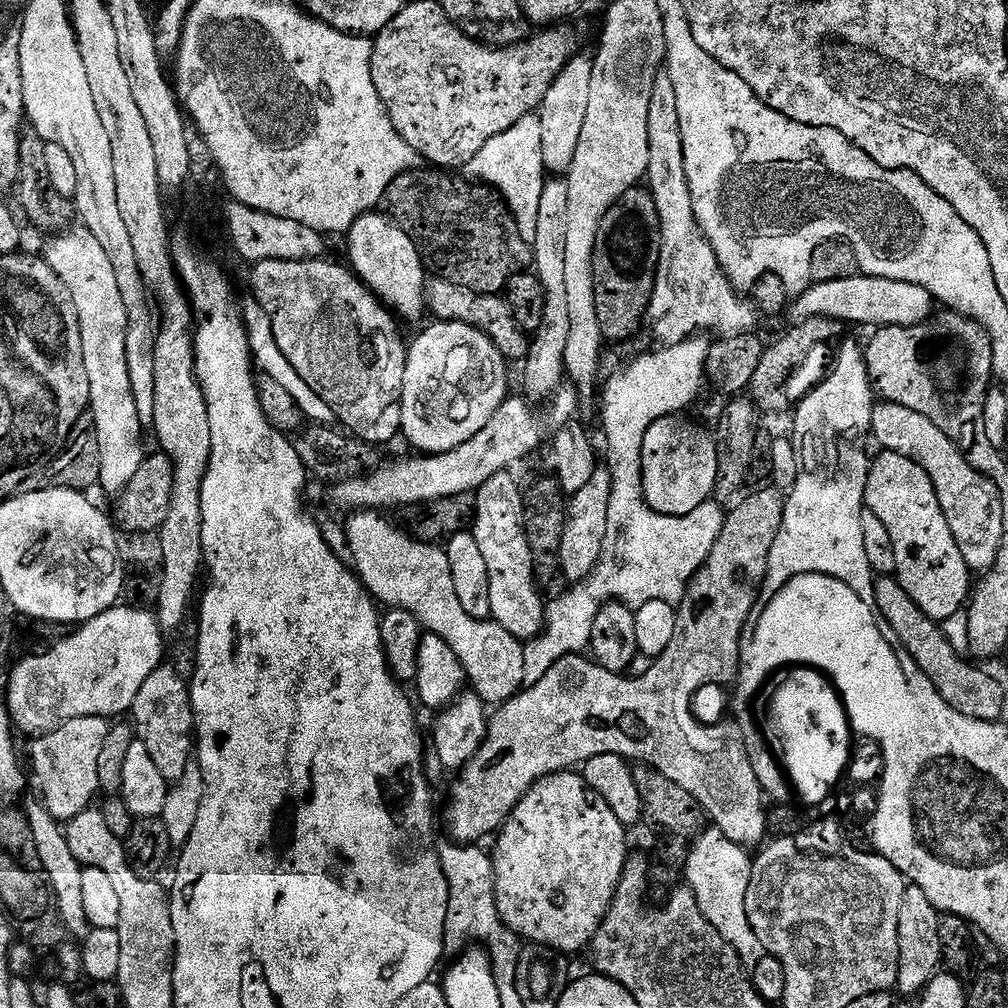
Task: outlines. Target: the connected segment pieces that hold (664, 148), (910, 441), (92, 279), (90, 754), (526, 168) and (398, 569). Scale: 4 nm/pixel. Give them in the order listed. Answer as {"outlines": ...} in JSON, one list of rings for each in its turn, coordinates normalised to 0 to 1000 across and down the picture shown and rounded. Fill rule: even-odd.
{"outlines":[[[[662,69],[651,74],[649,89],[645,89],[641,137],[645,141],[641,186],[649,196],[655,217],[655,263],[651,269],[651,287],[643,305],[642,320],[651,324],[651,333],[659,343],[688,336],[691,330],[712,329],[708,331],[722,334],[747,328],[751,307],[745,297],[734,295],[737,293],[718,271],[706,241],[694,227],[690,215],[679,164],[673,97],[669,94],[669,81]]],[[[873,399],[865,407],[864,432],[874,441],[876,447],[895,450],[903,454],[903,458],[911,458],[919,470],[923,470],[923,478],[927,478],[927,486],[931,490],[931,498],[935,508],[938,510],[938,518],[942,521],[942,530],[946,530],[946,538],[950,538],[950,546],[954,546],[954,554],[958,554],[958,562],[968,569],[975,569],[986,562],[986,554],[990,554],[990,542],[994,538],[994,494],[982,478],[956,453],[956,447],[919,411],[911,411],[911,407],[903,407],[899,403]]],[[[82,224],[72,225],[64,229],[57,238],[48,242],[48,247],[42,250],[43,257],[65,280],[65,288],[69,288],[69,296],[73,296],[73,304],[77,304],[77,319],[81,327],[81,351],[85,359],[85,371],[89,375],[89,421],[97,431],[97,454],[101,454],[101,470],[98,483],[107,488],[118,490],[137,470],[145,451],[143,437],[139,434],[141,422],[137,415],[137,403],[133,399],[133,387],[129,383],[129,363],[125,363],[125,327],[127,326],[127,312],[125,300],[121,298],[121,288],[117,288],[117,275],[113,272],[113,264],[105,254],[97,236],[89,232]]],[[[102,710],[73,712],[31,735],[30,766],[36,769],[39,793],[44,795],[54,813],[66,815],[92,801],[91,793],[99,786],[97,748],[101,736],[105,736],[108,721],[108,715]]],[[[529,113],[518,117],[510,125],[506,125],[506,129],[486,137],[486,141],[482,141],[482,145],[478,145],[478,149],[474,149],[474,153],[463,163],[462,171],[469,180],[479,181],[491,187],[500,195],[508,214],[514,220],[518,236],[527,243],[530,240],[530,231],[534,228],[534,204],[538,201],[538,188],[542,182],[538,161],[538,121],[535,114]]],[[[353,506],[346,512],[349,512],[345,516],[348,559],[366,591],[385,603],[407,605],[422,628],[438,633],[454,649],[467,686],[481,699],[501,698],[521,682],[520,639],[491,615],[471,615],[462,609],[458,597],[454,597],[454,589],[450,589],[450,573],[446,573],[444,549],[439,543],[422,540],[400,523],[392,524],[377,506]]]]}

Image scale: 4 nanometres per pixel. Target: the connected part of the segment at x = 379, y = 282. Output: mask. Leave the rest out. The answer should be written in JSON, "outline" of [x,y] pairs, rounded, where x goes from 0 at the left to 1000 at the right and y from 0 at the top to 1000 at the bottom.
{"outline":[[[370,208],[356,214],[344,230],[344,261],[361,282],[376,294],[378,301],[388,307],[398,318],[417,317],[425,310],[421,261],[405,233],[388,221],[384,213],[376,214],[377,212]]]}

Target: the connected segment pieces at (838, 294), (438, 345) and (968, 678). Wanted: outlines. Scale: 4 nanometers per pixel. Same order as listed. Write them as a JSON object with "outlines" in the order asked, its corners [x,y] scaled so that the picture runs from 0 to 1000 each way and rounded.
{"outlines":[[[[854,272],[814,282],[807,281],[796,293],[789,295],[784,310],[790,313],[791,318],[818,313],[824,317],[835,317],[841,323],[865,321],[866,326],[871,326],[918,321],[927,312],[927,299],[918,286],[907,284],[907,280],[891,280]]],[[[429,319],[413,338],[405,341],[403,375],[397,396],[400,436],[405,436],[417,450],[445,448],[458,442],[458,438],[466,438],[466,435],[470,435],[470,431],[474,431],[474,427],[490,415],[490,407],[494,407],[494,403],[504,396],[504,365],[505,358],[501,357],[490,339],[478,331],[478,327],[458,319]]],[[[888,570],[875,571],[869,575],[869,603],[874,611],[877,611],[887,621],[887,629],[899,641],[899,645],[911,657],[913,664],[927,677],[931,688],[938,692],[946,704],[958,708],[962,712],[971,714],[991,715],[996,706],[996,683],[980,667],[975,667],[967,658],[959,659],[953,648],[942,641],[942,637],[937,631],[936,622],[930,616],[924,615],[919,609],[915,609],[913,602],[895,585],[892,575]]]]}

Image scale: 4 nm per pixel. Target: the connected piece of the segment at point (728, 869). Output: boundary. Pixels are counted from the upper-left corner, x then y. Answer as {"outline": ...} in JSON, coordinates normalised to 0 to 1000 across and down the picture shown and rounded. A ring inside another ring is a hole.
{"outline":[[[708,819],[699,820],[682,842],[681,877],[692,891],[696,907],[704,919],[708,919],[708,923],[712,923],[712,927],[724,935],[739,957],[747,958],[759,947],[759,943],[752,927],[748,927],[748,919],[744,919],[744,911],[740,911],[740,883],[744,883],[747,854],[742,845],[739,838],[724,835],[716,823]]]}

